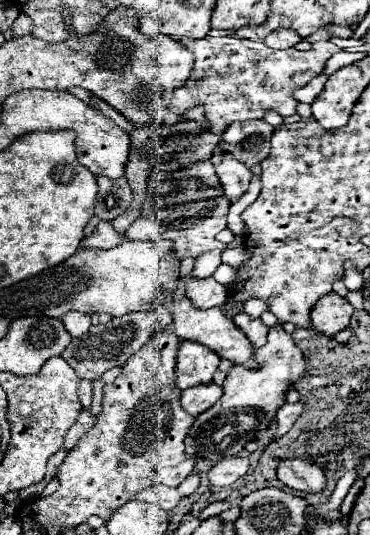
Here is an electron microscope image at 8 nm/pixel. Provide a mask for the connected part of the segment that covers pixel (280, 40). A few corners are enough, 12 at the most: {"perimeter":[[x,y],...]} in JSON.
{"perimeter":[[293,29],[273,31],[265,43],[273,49],[295,47],[303,37]]}

